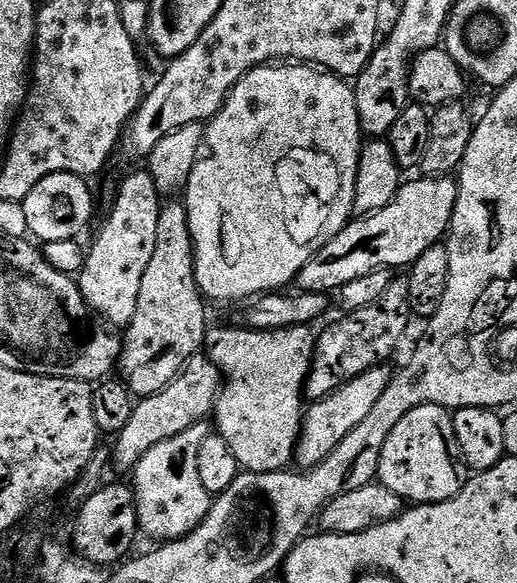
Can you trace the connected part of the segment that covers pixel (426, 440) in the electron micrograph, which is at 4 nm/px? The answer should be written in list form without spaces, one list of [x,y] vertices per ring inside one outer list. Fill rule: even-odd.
[[[422,405],[418,409],[410,409],[410,413],[406,413],[398,425],[394,425],[394,433],[386,437],[380,450],[380,486],[390,489],[390,493],[398,493],[400,499],[412,505],[453,499],[469,478],[470,472],[460,455],[447,407]]]

